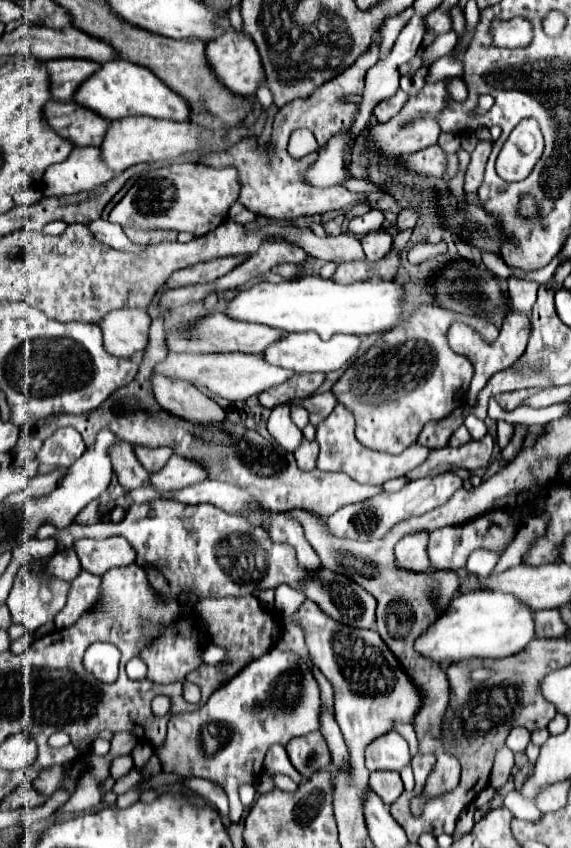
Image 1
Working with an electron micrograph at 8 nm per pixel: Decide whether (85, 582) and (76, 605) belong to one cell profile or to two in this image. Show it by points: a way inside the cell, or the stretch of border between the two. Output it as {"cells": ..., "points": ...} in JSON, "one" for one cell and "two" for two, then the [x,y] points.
{"cells":"one","points":[[79,589]]}

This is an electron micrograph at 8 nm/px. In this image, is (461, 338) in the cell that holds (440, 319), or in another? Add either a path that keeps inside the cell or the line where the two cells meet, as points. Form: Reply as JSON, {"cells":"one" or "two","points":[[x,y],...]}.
{"cells":"two","points":[[473,364],[466,356],[451,350],[447,340],[447,332],[451,324],[457,320],[463,321],[475,327],[475,330],[478,330],[489,341]]}

